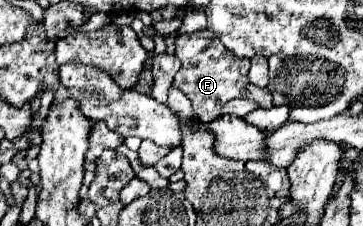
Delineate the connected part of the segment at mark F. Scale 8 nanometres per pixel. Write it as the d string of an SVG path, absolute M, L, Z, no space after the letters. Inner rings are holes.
M204 29L204 31L196 31L196 33L178 35L176 55L181 61L181 68L173 79L173 85L186 93L186 97L192 101L192 109L200 115L200 121L204 121L204 123L214 121L216 117L220 117L222 107L230 99L238 99L238 97L254 99L262 107L272 105L272 95L268 89L250 85L248 59L228 53L228 49L224 49L224 45L214 39L212 31Z

